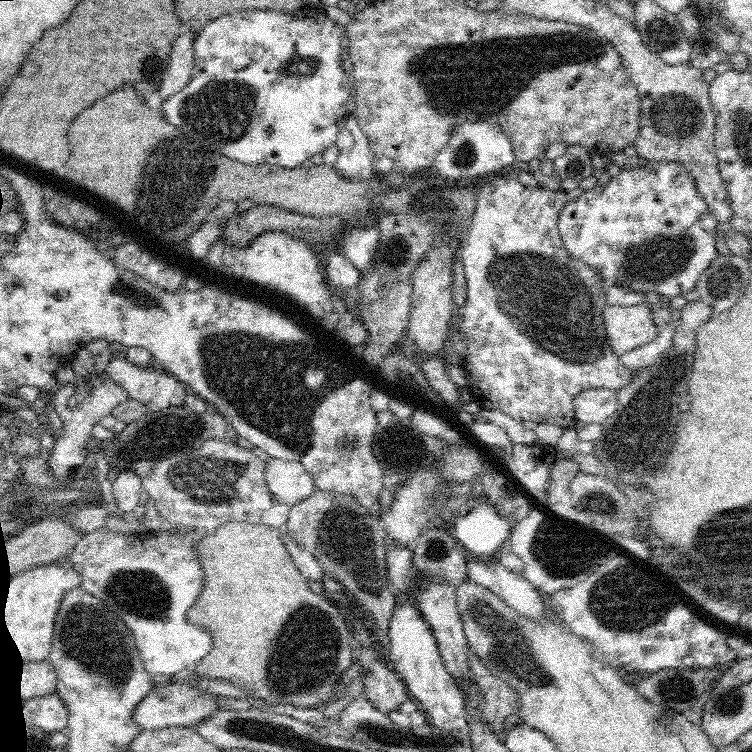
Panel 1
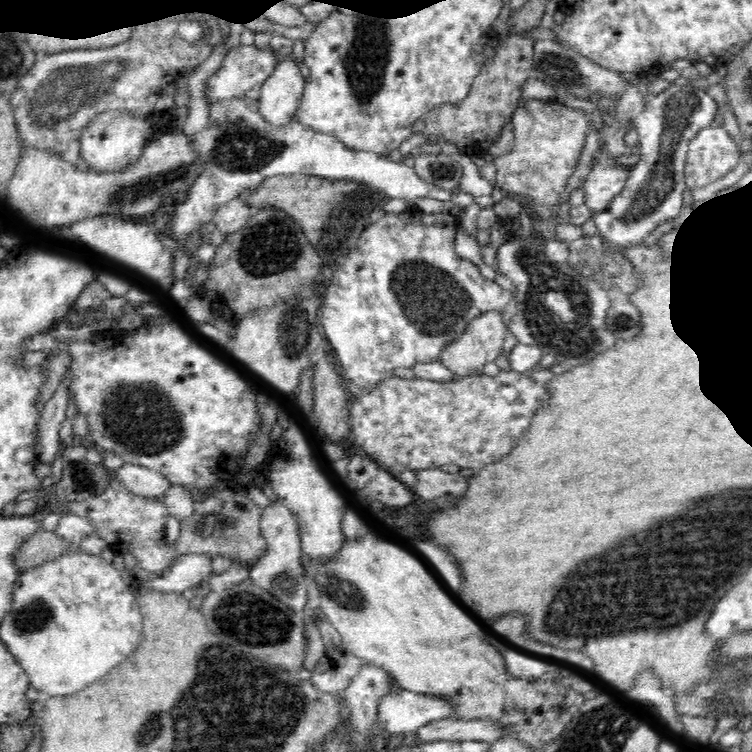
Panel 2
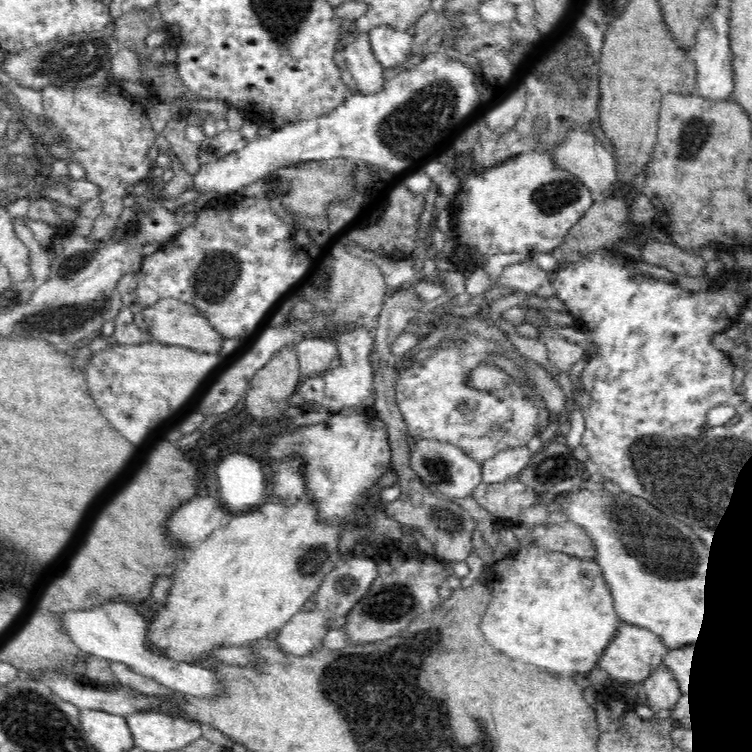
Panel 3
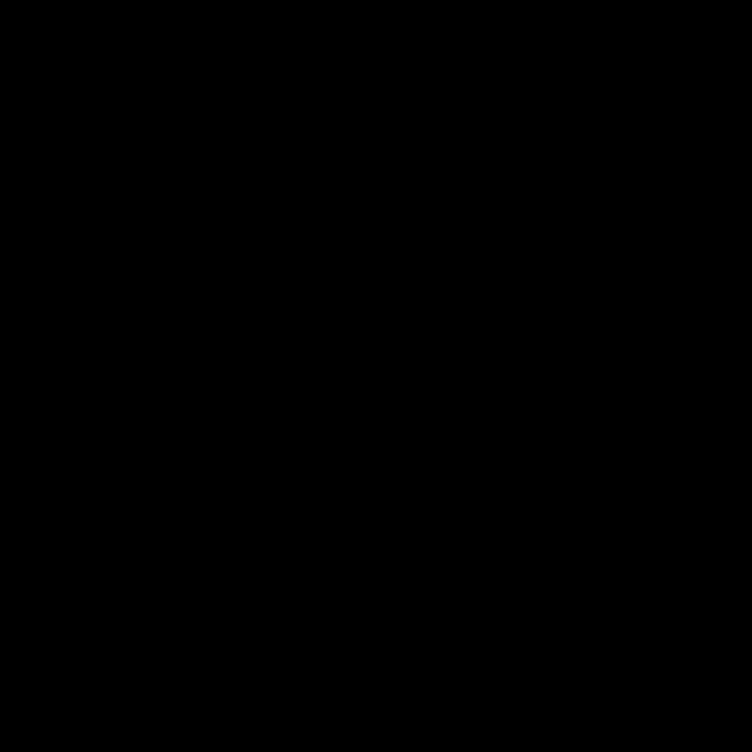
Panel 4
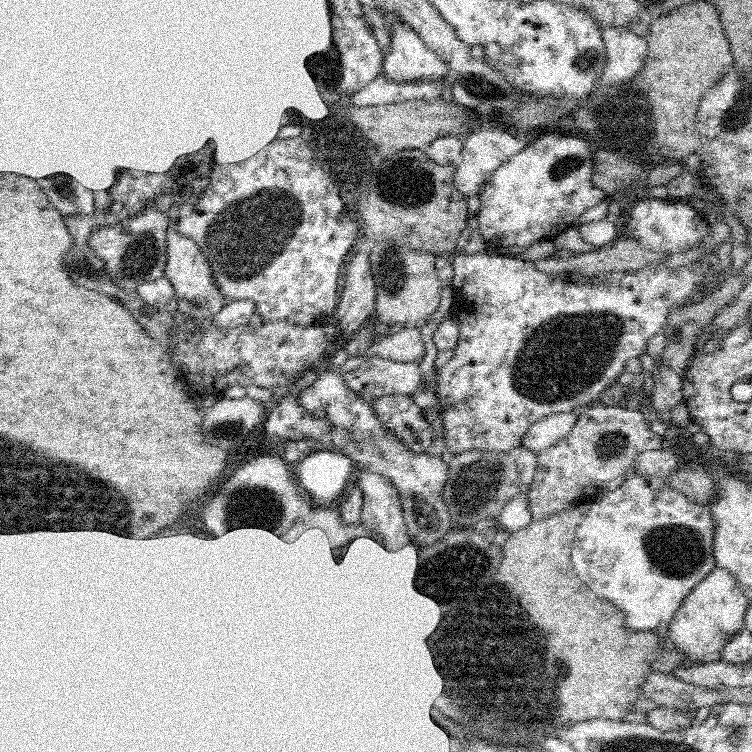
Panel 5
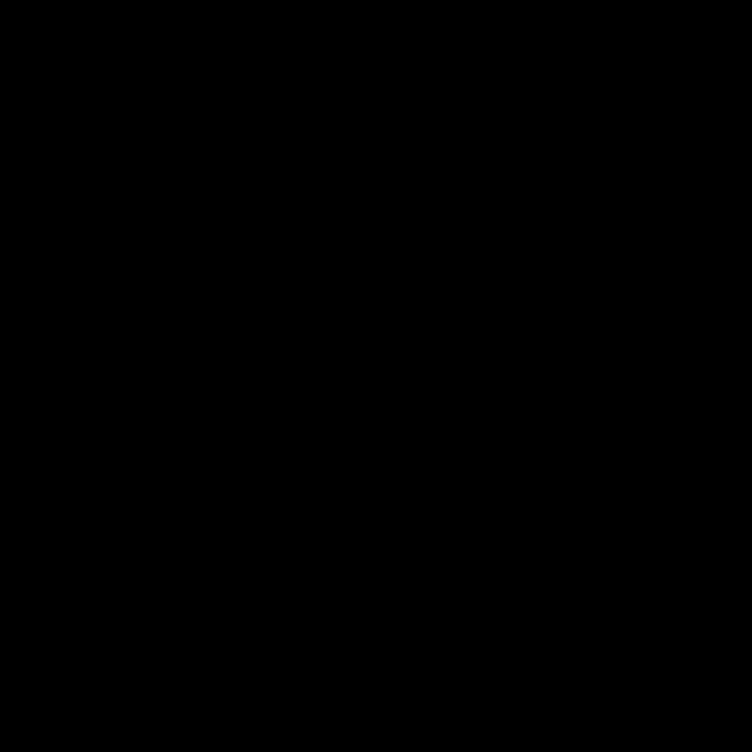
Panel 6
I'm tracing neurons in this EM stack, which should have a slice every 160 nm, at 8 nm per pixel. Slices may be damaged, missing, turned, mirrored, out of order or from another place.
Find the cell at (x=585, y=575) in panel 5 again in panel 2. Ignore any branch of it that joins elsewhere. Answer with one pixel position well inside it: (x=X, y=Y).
(x=72, y=621)

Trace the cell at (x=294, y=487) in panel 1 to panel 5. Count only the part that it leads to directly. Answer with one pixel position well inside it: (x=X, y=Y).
(x=543, y=434)

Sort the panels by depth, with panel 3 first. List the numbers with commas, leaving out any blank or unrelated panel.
3, 2, 5, 1

